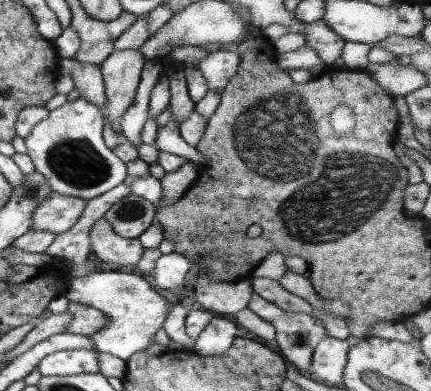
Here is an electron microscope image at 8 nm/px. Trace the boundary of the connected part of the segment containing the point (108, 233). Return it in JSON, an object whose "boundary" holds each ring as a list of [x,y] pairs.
{"boundary":[[[100,217],[90,229],[92,257],[98,262],[104,261],[108,264],[118,266],[134,266],[143,255],[143,246],[138,240],[122,238],[114,232],[109,220]]]}

